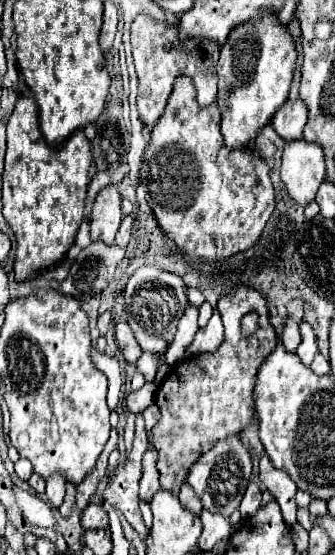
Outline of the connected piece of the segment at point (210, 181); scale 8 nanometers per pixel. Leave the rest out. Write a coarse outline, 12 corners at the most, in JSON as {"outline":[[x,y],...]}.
{"outline":[[176,79],[140,181],[180,255],[222,263],[272,211],[264,159]]}

